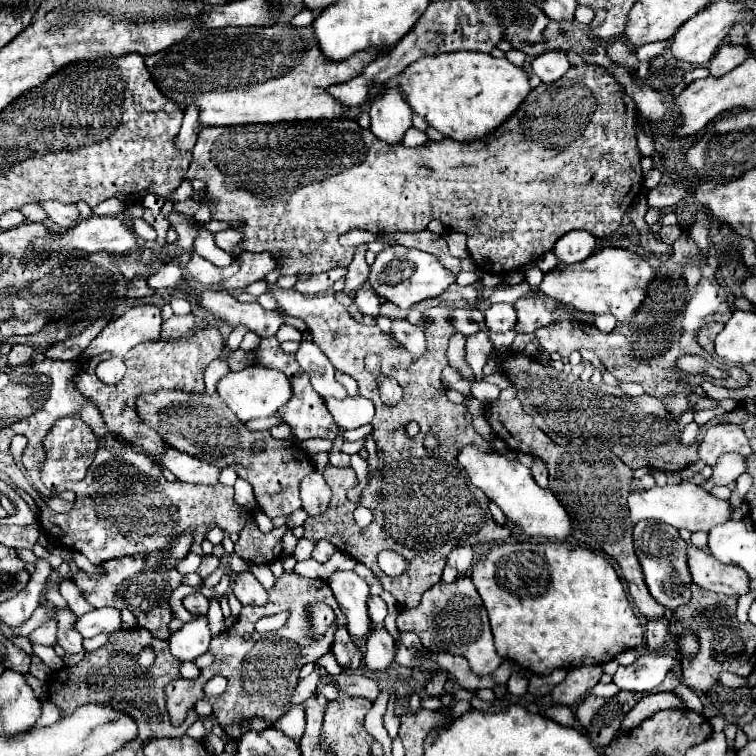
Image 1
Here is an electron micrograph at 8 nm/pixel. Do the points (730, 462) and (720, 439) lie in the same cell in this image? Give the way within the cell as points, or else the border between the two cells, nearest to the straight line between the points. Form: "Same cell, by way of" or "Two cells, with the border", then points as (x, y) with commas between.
Two cells, with the border (712, 466), (716, 463), (716, 460), (719, 460), (720, 456), (724, 455), (725, 453), (740, 453), (741, 455), (746, 456)

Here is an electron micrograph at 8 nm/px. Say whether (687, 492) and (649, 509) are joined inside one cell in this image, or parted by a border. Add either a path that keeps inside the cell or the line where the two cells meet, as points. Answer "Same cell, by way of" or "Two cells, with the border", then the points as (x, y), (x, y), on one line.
Same cell, by way of (668, 498)

